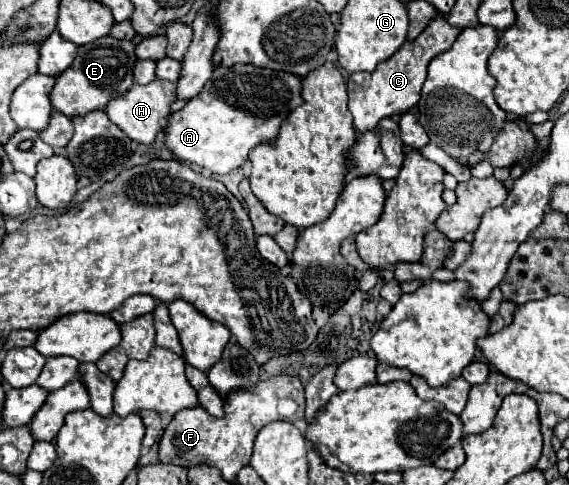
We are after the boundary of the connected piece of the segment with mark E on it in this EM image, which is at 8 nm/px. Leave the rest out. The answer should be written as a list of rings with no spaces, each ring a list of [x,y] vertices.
[[[110,35],[78,47],[78,57],[74,59],[72,67],[68,67],[56,79],[56,87],[50,93],[52,107],[70,119],[88,115],[96,109],[104,109],[112,99],[116,99],[134,85],[132,67],[138,61],[134,49],[136,45],[132,41],[114,39]]]

